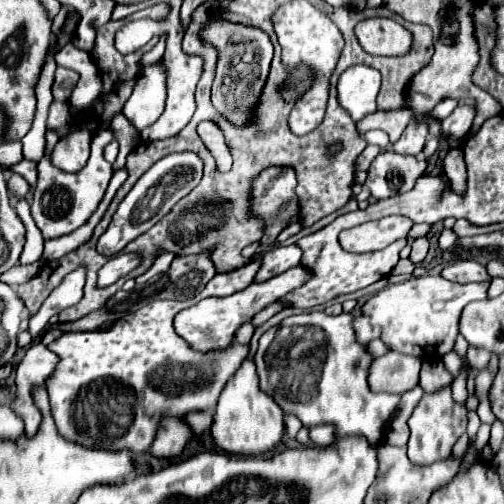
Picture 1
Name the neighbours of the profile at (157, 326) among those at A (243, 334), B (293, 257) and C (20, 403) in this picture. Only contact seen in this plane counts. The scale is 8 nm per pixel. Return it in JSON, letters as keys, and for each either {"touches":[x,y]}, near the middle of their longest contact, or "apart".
{"A":{"touches":[241,344]},"B":{"touches":[257,271]},"C":{"touches":[55,367]}}

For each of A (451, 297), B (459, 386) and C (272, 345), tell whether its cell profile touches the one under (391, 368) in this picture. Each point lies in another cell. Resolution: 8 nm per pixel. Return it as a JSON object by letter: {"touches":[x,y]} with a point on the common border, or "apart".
{"A":{"touches":[410,353]},"B":"apart","C":{"touches":[382,391]}}

